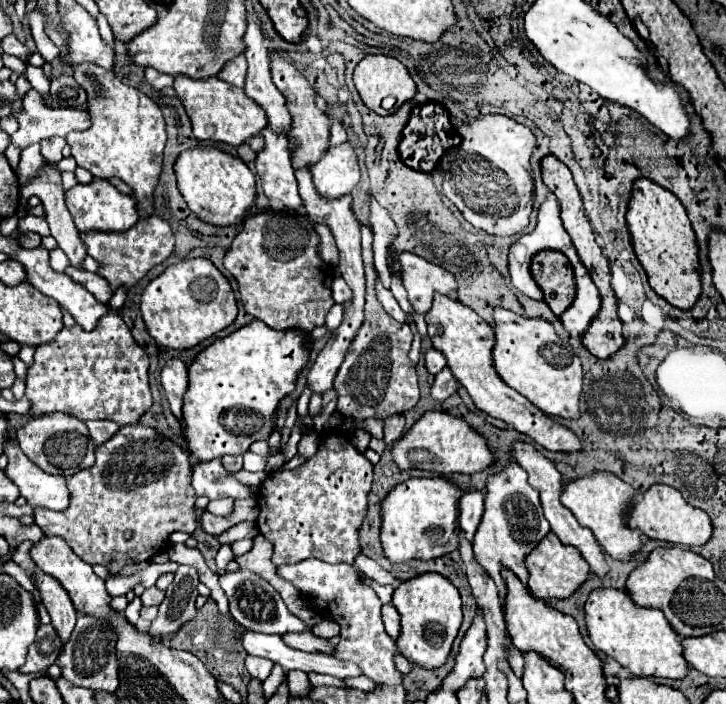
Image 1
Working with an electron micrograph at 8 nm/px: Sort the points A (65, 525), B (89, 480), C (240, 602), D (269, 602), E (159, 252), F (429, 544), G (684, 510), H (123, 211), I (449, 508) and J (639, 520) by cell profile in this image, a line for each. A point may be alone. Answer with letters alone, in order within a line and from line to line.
A B
C D
E
F I
G J
H

